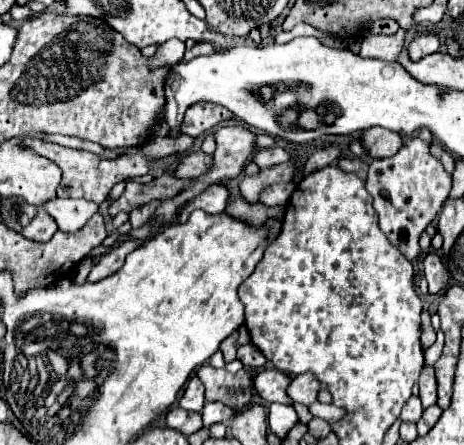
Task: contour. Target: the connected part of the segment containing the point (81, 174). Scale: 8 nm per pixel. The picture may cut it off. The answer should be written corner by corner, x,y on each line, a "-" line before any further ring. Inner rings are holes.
24,138
20,144
24,144
26,148
34,150
36,154
50,158
52,162
56,162
64,176
62,176
62,184
58,188
58,198
84,198
96,204
102,204
108,196
108,192
112,190
114,184
126,180
126,178
134,178
134,176
144,176
150,172
150,166
154,160
148,160
142,152
130,152
130,154
120,154
114,160
84,152
84,150
74,150
74,148
66,148
48,140
40,140
40,138

